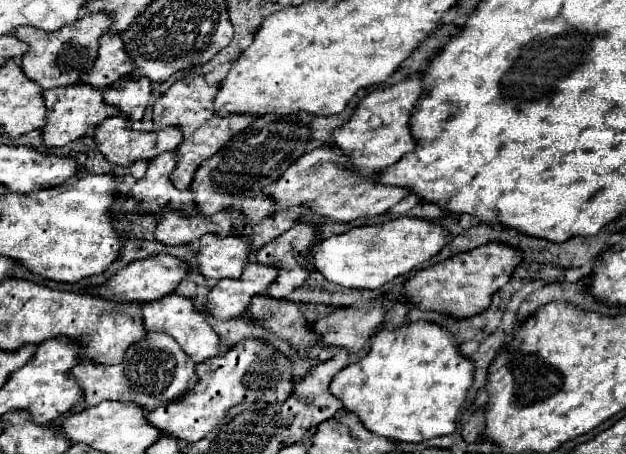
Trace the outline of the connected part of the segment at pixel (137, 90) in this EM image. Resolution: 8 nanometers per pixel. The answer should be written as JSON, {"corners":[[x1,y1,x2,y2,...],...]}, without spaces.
{"corners":[[122,78,120,82,108,86,104,90,104,102,108,106,116,106,128,120,140,120,144,110,152,98,150,80,130,80]]}

